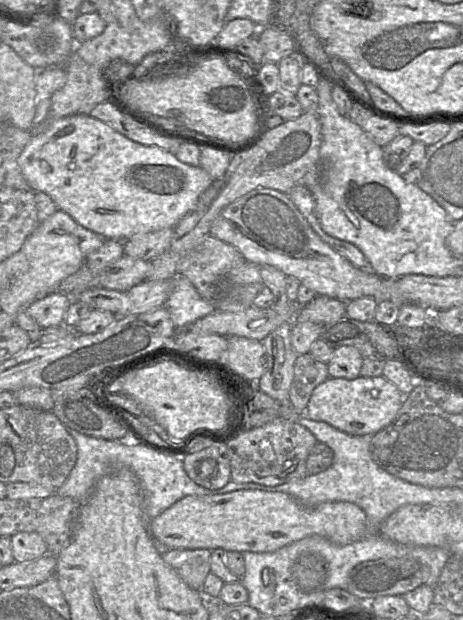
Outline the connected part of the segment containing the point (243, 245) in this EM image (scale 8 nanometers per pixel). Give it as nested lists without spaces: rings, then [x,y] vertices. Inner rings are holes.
[[[268,188],[248,192],[220,212],[212,223],[210,235],[234,246],[246,262],[273,266],[287,276],[296,277],[317,295],[345,302],[370,297],[377,301],[391,301],[397,306],[410,303],[397,291],[394,279],[381,277],[370,269],[356,268],[325,243],[287,193]]]

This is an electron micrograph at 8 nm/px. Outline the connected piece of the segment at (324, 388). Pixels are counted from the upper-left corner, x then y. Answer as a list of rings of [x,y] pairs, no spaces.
[[[384,376],[348,380],[329,377],[313,390],[305,415],[322,421],[353,436],[375,434],[386,428],[396,418],[404,402],[398,387]]]

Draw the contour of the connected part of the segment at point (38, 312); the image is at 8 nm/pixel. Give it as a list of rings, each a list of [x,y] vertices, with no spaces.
[[[55,292],[34,301],[24,310],[44,329],[63,324],[72,301],[70,296]]]

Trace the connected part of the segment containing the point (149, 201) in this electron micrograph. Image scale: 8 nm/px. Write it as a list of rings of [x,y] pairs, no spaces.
[[[73,114],[56,119],[49,123],[42,131],[36,131],[18,158],[23,176],[31,190],[48,194],[56,203],[59,210],[69,214],[77,223],[86,229],[102,236],[104,239],[124,241],[134,235],[153,232],[165,228],[173,228],[188,212],[193,210],[200,195],[213,183],[211,176],[201,166],[191,166],[179,161],[173,152],[158,146],[146,146],[134,142],[117,132],[108,124],[89,114]]]

